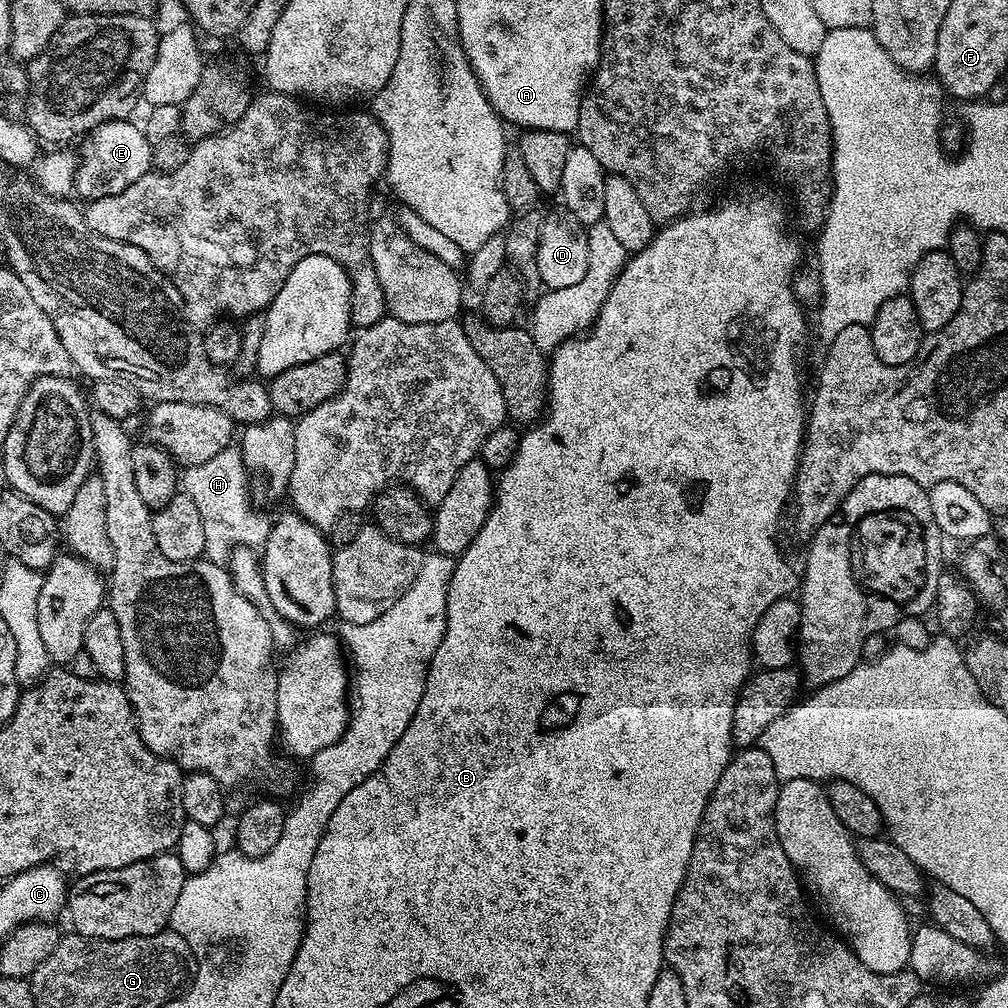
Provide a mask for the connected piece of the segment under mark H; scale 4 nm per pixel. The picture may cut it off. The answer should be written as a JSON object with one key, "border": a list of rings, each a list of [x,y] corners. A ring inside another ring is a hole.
{"border":[[[230,446],[210,462],[202,462],[193,468],[185,467],[182,472],[183,495],[198,506],[198,514],[202,518],[202,534],[206,534],[204,556],[214,564],[223,565],[241,544],[244,550],[263,549],[266,538],[270,534],[273,521],[268,520],[264,512],[259,512],[252,503],[248,487],[248,475],[244,473],[244,463],[240,457],[240,449]]]}

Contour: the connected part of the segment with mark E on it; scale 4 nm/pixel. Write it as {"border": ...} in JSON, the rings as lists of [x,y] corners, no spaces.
{"border":[[[131,119],[127,120],[106,120],[100,124],[94,131],[88,133],[83,141],[84,153],[79,153],[78,163],[76,165],[76,186],[75,195],[81,196],[84,202],[93,200],[101,200],[107,196],[118,194],[122,190],[126,190],[126,186],[130,186],[134,182],[138,182],[138,178],[142,178],[152,168],[152,149],[153,145],[144,136],[144,129],[139,123],[132,124]]]}

